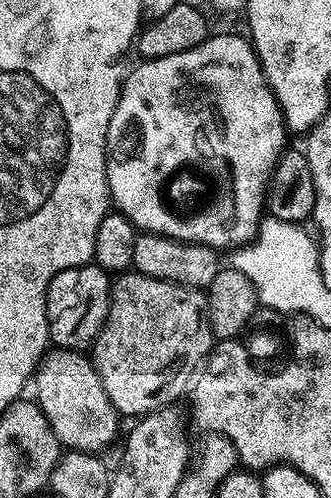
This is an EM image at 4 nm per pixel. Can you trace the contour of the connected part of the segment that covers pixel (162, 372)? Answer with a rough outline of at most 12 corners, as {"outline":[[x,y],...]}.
{"outline":[[128,271],[89,356],[124,418],[174,406],[204,290]]}

